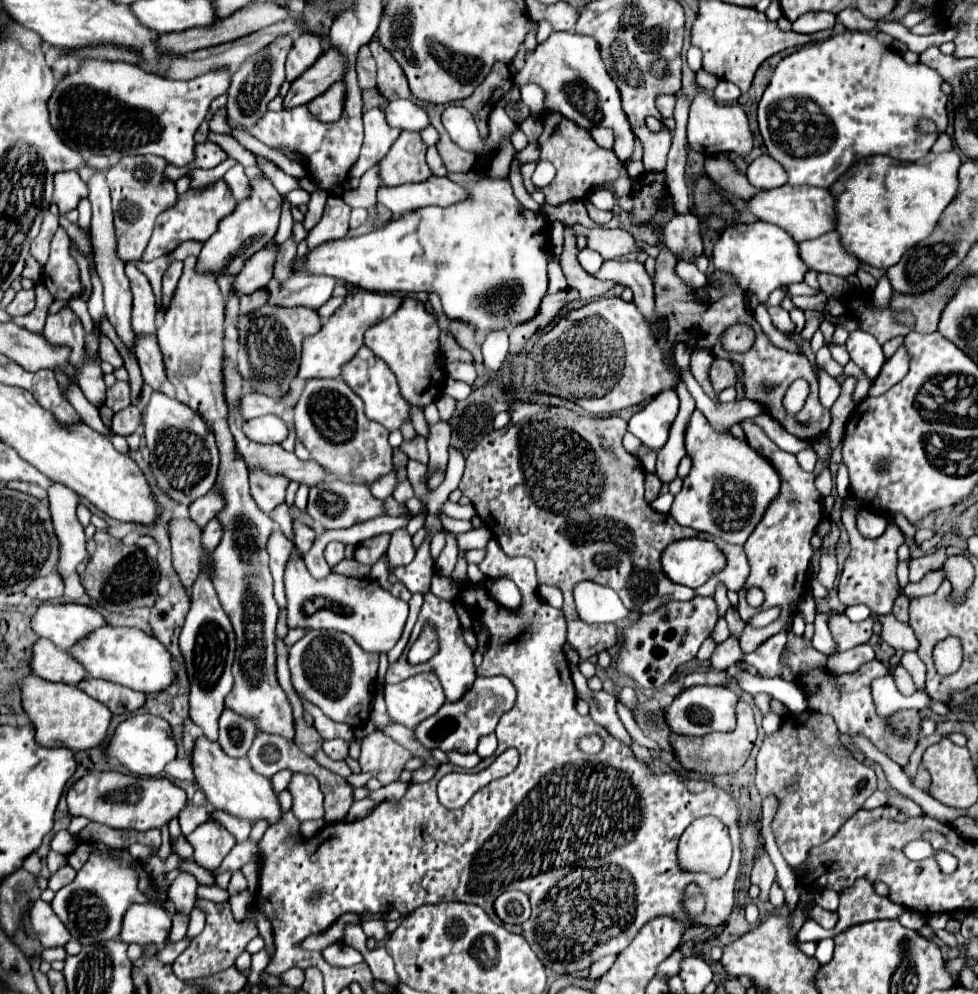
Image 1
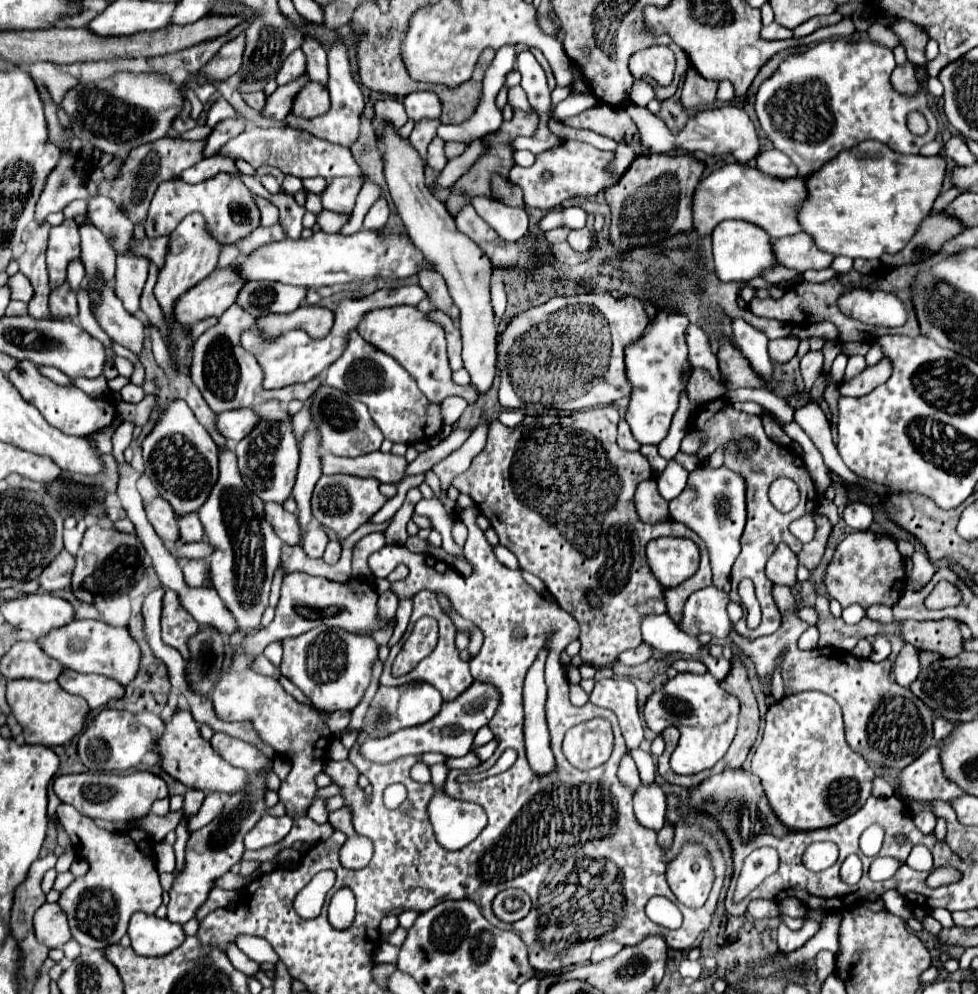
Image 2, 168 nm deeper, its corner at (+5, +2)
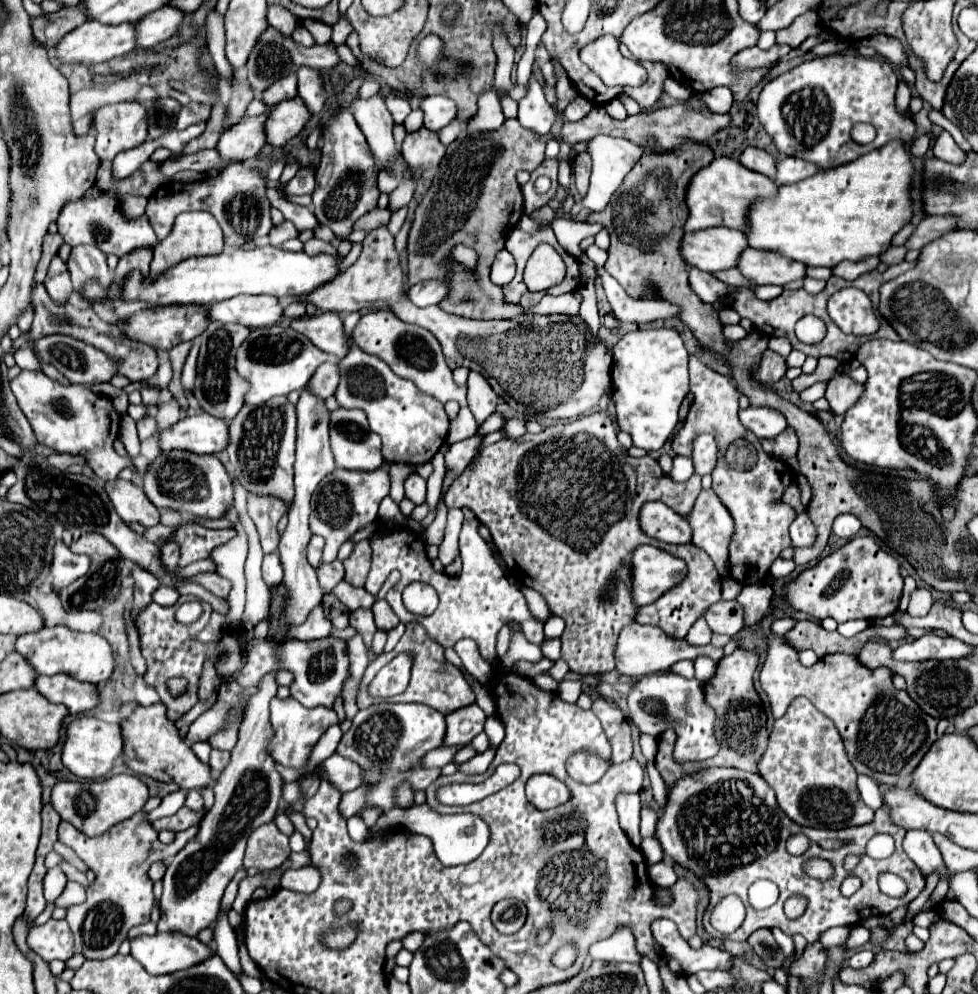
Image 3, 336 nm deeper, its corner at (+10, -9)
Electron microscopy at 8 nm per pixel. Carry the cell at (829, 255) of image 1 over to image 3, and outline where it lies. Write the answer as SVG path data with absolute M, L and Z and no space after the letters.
M747 248L739 260L739 272L753 282L759 284L787 284L793 280L805 278L807 266L803 262L785 258L771 250L753 250Z

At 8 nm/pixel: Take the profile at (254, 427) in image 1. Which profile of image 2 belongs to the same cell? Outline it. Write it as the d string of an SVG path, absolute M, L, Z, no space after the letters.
M252 409L222 411L220 415L216 415L218 433L232 443L238 443L240 439L244 439L254 429L254 423L258 423L258 417L254 417Z

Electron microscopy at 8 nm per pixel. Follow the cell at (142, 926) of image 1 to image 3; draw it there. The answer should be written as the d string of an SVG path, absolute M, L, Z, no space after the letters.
M157 932L153 936L137 936L131 940L131 956L149 974L171 974L185 970L213 954L215 952L203 942L181 932Z

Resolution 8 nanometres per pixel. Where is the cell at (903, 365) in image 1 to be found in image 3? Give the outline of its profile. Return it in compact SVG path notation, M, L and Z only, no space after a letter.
M837 374L829 382L825 398L827 398L833 414L845 414L849 410L849 406L853 406L853 402L857 402L857 398L861 398L861 394L863 394L863 384L855 382L847 374Z

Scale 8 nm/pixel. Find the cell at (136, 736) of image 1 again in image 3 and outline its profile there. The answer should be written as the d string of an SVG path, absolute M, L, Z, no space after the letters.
M83 716L73 720L67 726L67 740L63 746L63 764L79 778L95 780L103 778L115 764L115 760L123 754L123 736L121 728L115 724L107 724L95 716Z

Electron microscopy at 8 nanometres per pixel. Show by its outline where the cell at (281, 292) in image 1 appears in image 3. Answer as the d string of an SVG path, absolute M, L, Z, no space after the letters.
M237 296L209 308L211 320L235 322L247 328L273 326L283 316L283 306L273 296Z

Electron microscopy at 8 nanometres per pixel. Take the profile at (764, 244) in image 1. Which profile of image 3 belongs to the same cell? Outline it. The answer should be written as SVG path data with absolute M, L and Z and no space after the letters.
M707 228L693 234L685 232L681 254L689 266L715 274L737 268L745 248L749 248L749 244L743 232L731 228Z

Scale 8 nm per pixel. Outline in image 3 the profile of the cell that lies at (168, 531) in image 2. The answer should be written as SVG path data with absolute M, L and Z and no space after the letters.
M117 480L115 488L109 490L109 498L125 522L139 522L143 528L159 524L159 510L149 502L145 492L131 482Z

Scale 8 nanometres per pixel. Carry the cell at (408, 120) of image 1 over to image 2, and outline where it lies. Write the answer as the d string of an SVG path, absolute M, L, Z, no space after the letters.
M420 91L420 93L410 93L404 99L406 105L406 113L410 119L418 121L418 119L434 119L440 117L442 113L442 103L438 99L438 95L434 91Z

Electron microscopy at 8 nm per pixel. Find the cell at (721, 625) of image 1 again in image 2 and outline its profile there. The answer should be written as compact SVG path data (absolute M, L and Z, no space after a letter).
M774 585L772 597L782 613L782 625L776 633L758 637L754 641L730 632L729 638L740 653L748 655L760 677L766 679L768 691L772 689L770 681L776 669L778 655L782 655L782 681L784 681L784 693L800 693L800 691L822 691L838 701L844 713L844 725L846 725L846 741L848 745L868 759L868 763L874 765L874 759L882 759L884 765L894 769L904 769L910 759L918 759L934 741L932 737L932 723L934 723L934 711L924 705L908 687L898 685L892 677L892 663L880 661L874 663L870 659L858 659L848 651L842 649L812 649L802 651L798 649L800 632L806 631L808 623L796 617L796 599L790 593L790 587Z

